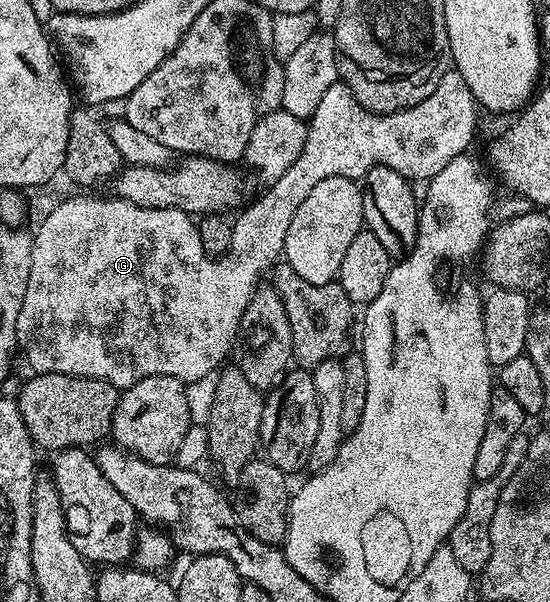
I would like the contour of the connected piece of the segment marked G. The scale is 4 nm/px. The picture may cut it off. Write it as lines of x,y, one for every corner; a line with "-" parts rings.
449,70
445,74
442,82
438,82
434,94
430,94
430,98
426,98
409,108
404,108
401,112
387,114
366,110
360,105
358,98
354,98
354,94
344,83
337,82
334,86
330,86
330,90
326,90
326,94
322,94
321,100
318,101
318,110
314,110
314,114
307,121
308,137
306,138
306,146
302,146
302,154
298,154
298,162
294,162
294,166
290,166
290,170
286,174
282,174
282,178
278,178
267,187
269,188
268,193
257,204
250,205
251,203
249,203
239,213
241,216
232,224
232,241
228,251
219,258
213,258
205,252
197,221
189,213
177,208
143,208
142,206
134,206
128,200
119,198
99,200
96,196
76,196
73,200
64,200
61,204
54,205
49,210
48,217
41,222
40,229
35,229
32,237
33,257
30,265
30,278
26,285
26,296
22,300
22,310
19,311
17,322
19,351
21,353
24,351
24,356
28,359
33,373
53,372
54,374
70,374
71,376
89,376
95,380
110,382
121,390
134,386
134,382
138,382
144,376
173,376
182,382
191,382
217,371
225,363
225,361
223,362
224,355
231,350
232,343
235,340
237,343
240,319
250,302
250,298
256,293
257,287
261,283
260,275
264,271
265,275
283,257
286,230
290,228
290,222
294,218
298,206
302,206
302,202
306,202
310,190
314,190
314,186
318,186
318,182
326,182
326,178
334,178
335,176
349,176
352,180
359,181
370,169
379,164
398,170
398,174
402,174
410,182
430,181
434,178
434,174
438,174
438,170
446,170
446,165
449,162
454,162
454,158
465,155
471,149
468,147
471,146
472,139
476,136
476,112
478,113
478,105
474,94
470,94
470,86
466,86
466,78
462,78
462,74
455,70

